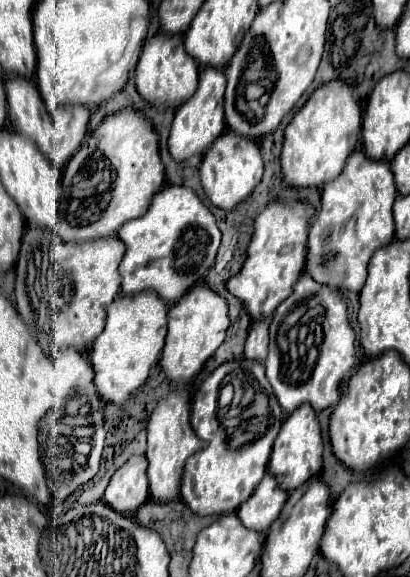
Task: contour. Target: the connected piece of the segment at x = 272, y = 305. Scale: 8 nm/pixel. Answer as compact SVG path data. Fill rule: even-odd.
M269 202L255 220L255 234L251 238L247 260L237 274L225 280L225 288L239 298L245 312L253 322L275 314L277 306L293 294L293 286L305 266L305 244L309 232L309 220L315 210L303 202Z

